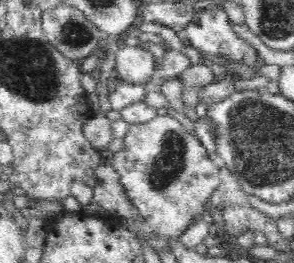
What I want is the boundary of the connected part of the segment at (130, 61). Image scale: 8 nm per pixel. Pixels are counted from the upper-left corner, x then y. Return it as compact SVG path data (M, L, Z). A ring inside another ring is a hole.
M121 46L115 50L114 81L147 84L155 70L155 57L145 48Z

